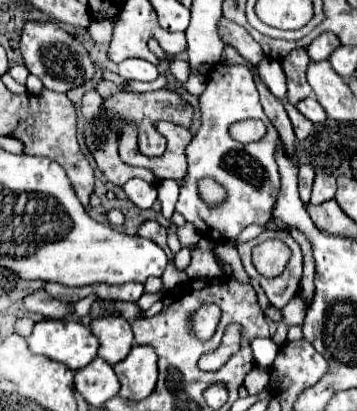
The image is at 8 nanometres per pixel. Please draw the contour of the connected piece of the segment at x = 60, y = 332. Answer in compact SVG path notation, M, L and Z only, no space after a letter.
M40 320L28 336L34 354L42 354L54 362L66 364L70 370L88 366L98 352L98 338L88 326L76 320Z

